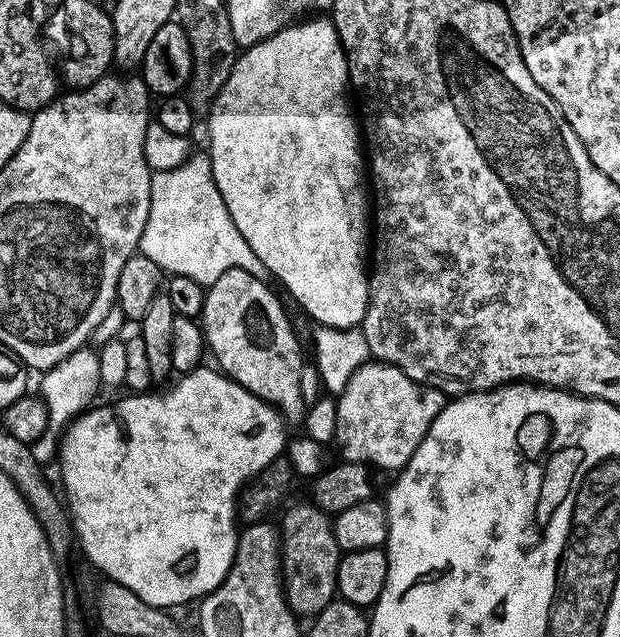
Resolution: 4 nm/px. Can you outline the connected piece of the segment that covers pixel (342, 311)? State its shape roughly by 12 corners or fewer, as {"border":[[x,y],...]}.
{"border":[[333,20],[237,58],[216,187],[319,326],[370,304],[368,185]]}

